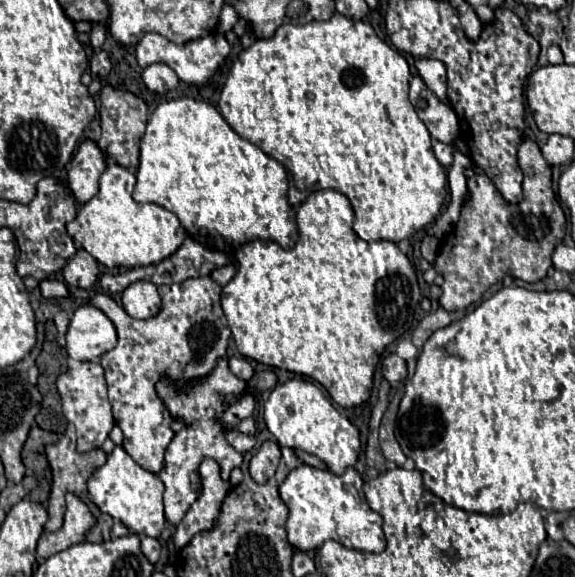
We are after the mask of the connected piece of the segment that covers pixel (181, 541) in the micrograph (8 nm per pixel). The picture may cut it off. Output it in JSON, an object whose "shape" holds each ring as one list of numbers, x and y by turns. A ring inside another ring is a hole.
{"shape":[[205,458,199,466,199,474,201,474,201,496,195,500,195,504,187,510,185,518,179,522,177,532,175,532,175,550,181,550,183,546,187,546,187,542,191,542,191,538,197,532,203,530,211,530,211,526,215,526,217,518,219,518,219,510,223,504,223,498,229,492,229,482,223,482,219,476,219,464,215,460]]}

